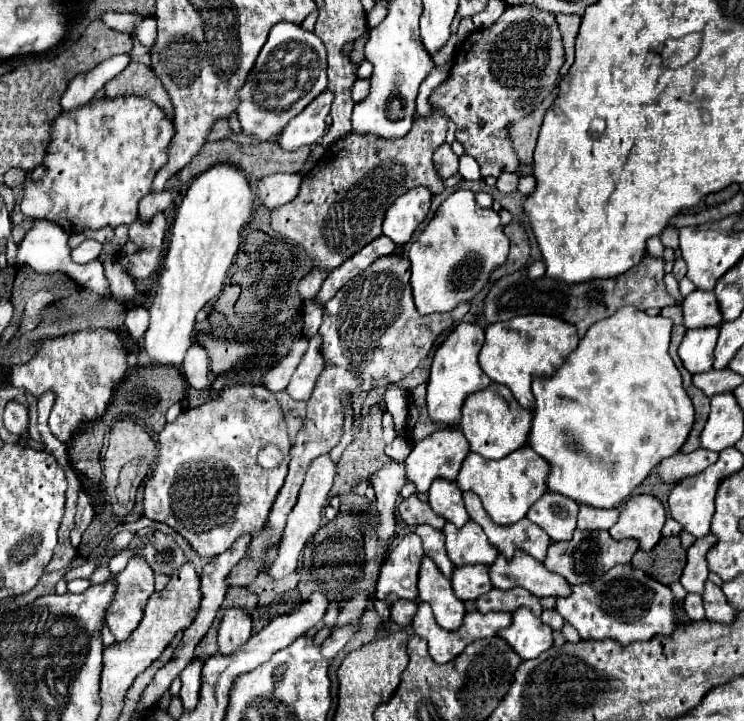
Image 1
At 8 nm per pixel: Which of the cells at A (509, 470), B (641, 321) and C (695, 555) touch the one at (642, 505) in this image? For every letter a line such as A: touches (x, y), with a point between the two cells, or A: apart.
A: apart
B: touches (625, 502)
C: apart

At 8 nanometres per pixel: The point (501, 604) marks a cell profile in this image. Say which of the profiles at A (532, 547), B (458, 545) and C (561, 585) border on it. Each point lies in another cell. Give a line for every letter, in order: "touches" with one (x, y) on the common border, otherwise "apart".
A: apart
B: apart
C: touches (516, 587)

